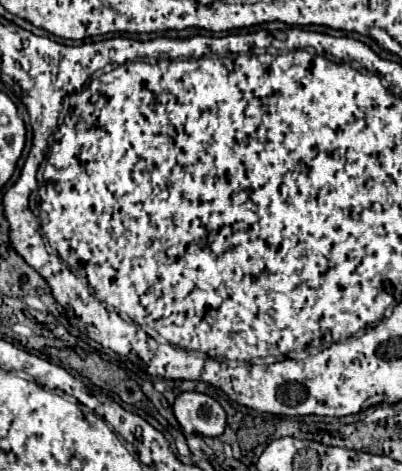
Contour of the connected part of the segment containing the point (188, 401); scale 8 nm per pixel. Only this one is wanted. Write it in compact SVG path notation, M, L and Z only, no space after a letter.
M182 392L174 400L174 416L186 432L200 436L220 436L226 428L224 408L200 392Z

